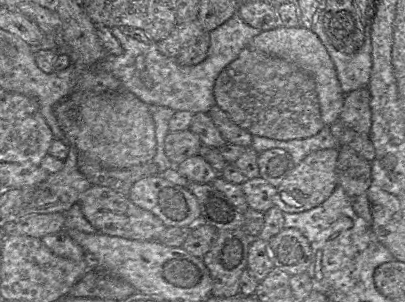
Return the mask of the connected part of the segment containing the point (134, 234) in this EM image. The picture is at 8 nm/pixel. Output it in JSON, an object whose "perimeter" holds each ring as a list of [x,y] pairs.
{"perimeter":[[[91,184],[79,197],[78,203],[85,218],[96,231],[110,236],[118,236],[132,240],[157,240],[166,227],[152,212],[135,205],[128,196],[115,190]]]}

